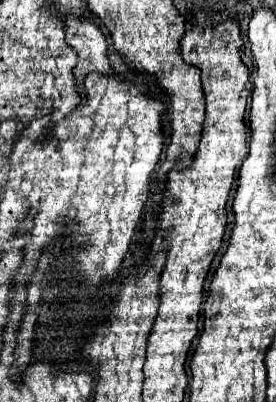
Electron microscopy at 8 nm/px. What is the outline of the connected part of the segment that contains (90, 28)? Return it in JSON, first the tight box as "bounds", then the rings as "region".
{"bounds":[65,16,113,94],"region":[[[69,16],[67,28],[65,28],[65,38],[67,38],[67,44],[79,56],[73,76],[75,76],[75,84],[81,94],[85,94],[83,92],[85,74],[91,74],[91,72],[113,74],[113,68],[109,66],[109,58],[107,58],[105,36],[95,22],[83,20],[83,18],[75,20],[73,16]]]}

